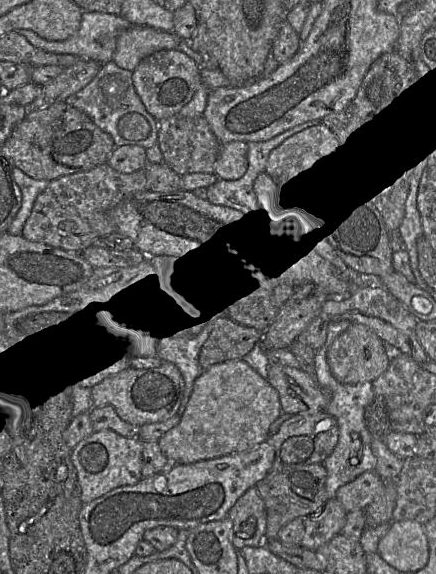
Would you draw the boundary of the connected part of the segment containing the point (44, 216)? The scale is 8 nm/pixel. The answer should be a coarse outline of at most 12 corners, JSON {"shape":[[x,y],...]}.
{"shape":[[107,162],[57,178],[22,235],[82,252],[117,232],[108,211],[145,190]]}

